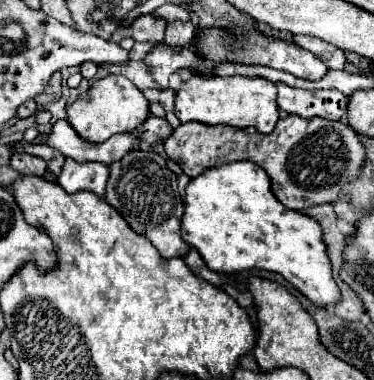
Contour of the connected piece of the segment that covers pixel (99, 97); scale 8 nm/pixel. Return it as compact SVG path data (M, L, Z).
M112 74L94 82L94 86L86 94L78 96L68 106L68 122L82 138L92 140L92 142L106 142L114 134L124 134L124 132L130 134L148 116L150 116L150 108L144 94L128 78L112 76Z

